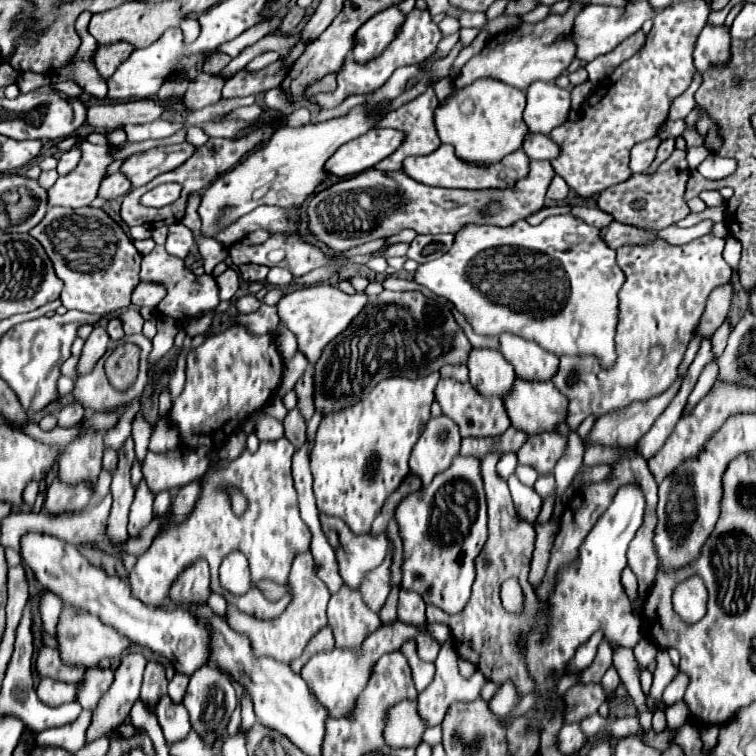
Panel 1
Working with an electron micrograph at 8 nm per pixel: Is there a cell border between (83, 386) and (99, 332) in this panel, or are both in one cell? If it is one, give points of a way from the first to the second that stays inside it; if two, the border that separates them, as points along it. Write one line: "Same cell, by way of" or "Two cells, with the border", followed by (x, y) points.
Two cells, with the border (77, 377), (88, 376), (88, 373), (91, 373), (94, 370), (96, 363), (98, 363), (98, 361), (107, 353), (107, 348), (111, 344)

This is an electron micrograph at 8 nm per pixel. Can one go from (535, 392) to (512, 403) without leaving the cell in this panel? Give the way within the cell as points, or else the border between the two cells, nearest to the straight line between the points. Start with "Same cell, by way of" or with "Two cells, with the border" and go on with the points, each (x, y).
Same cell, by way of (524, 400)

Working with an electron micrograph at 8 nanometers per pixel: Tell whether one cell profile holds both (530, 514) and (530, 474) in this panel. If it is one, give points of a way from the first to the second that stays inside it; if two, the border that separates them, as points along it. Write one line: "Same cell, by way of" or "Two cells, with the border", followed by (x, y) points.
Two cells, with the border (514, 474), (516, 475), (517, 480), (520, 481), (522, 485), (527, 485), (528, 487), (533, 488)

